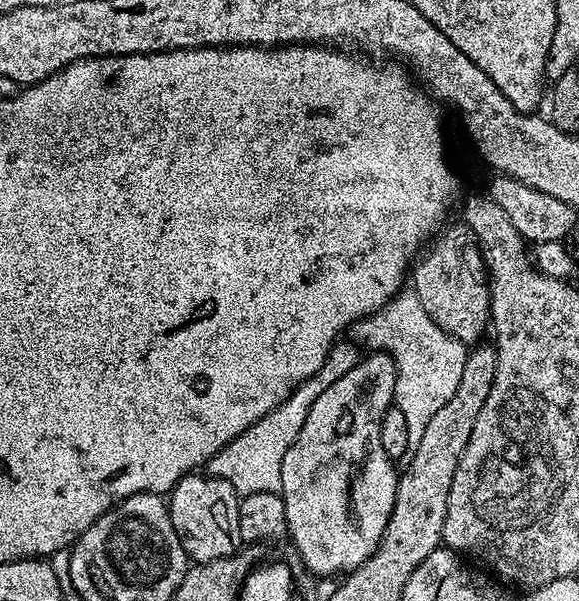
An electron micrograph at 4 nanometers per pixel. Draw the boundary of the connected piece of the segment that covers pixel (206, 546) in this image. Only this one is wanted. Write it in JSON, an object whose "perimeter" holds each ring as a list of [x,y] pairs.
{"perimeter":[[[196,471],[180,479],[169,494],[173,531],[192,562],[200,565],[223,563],[241,548],[239,503],[241,496],[224,478]]]}

